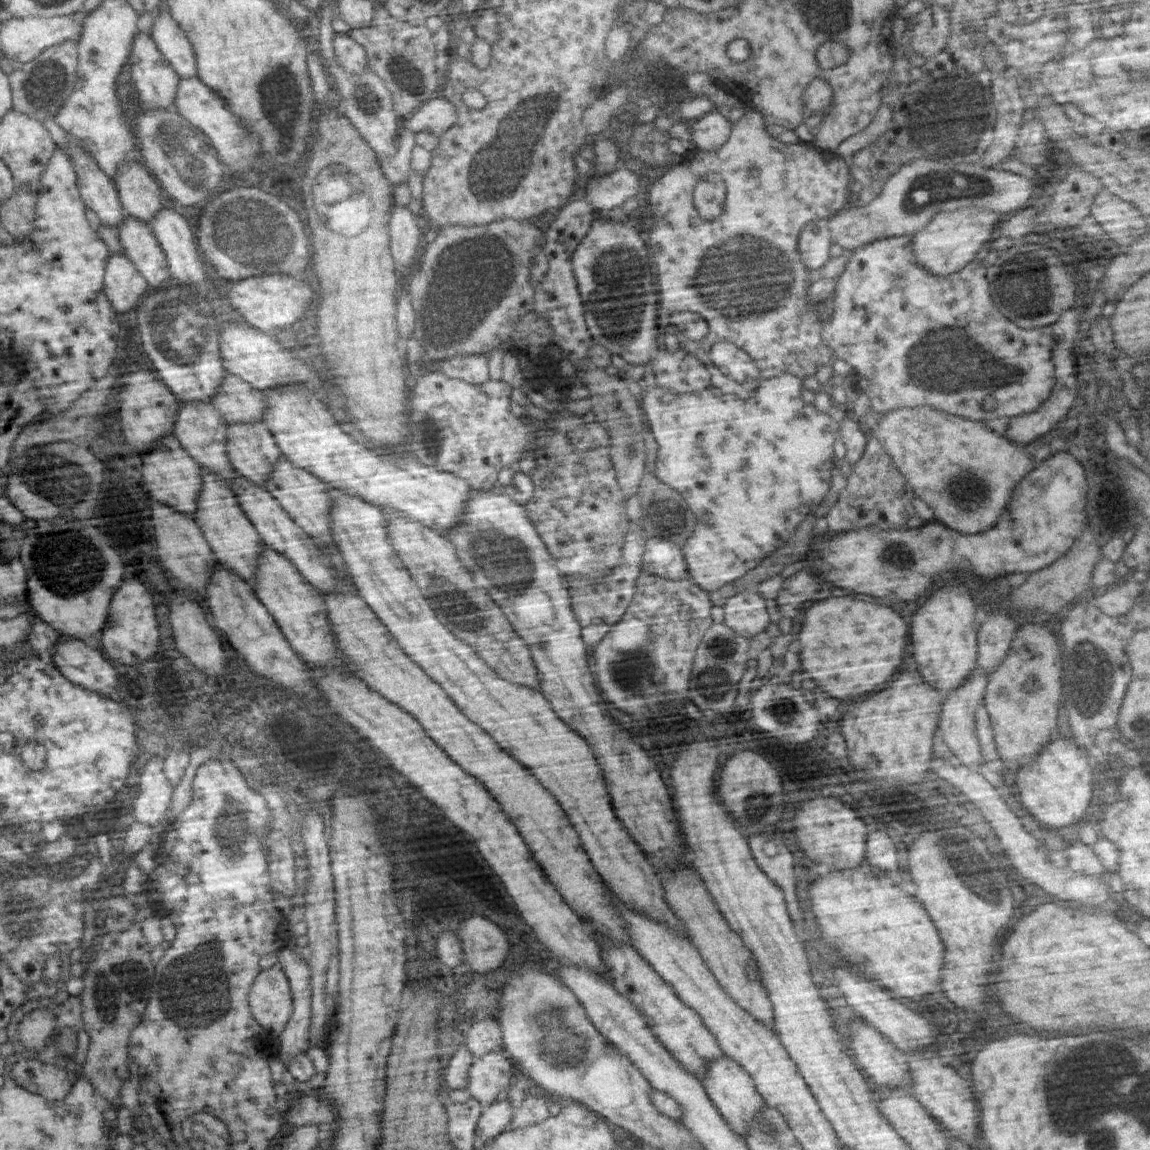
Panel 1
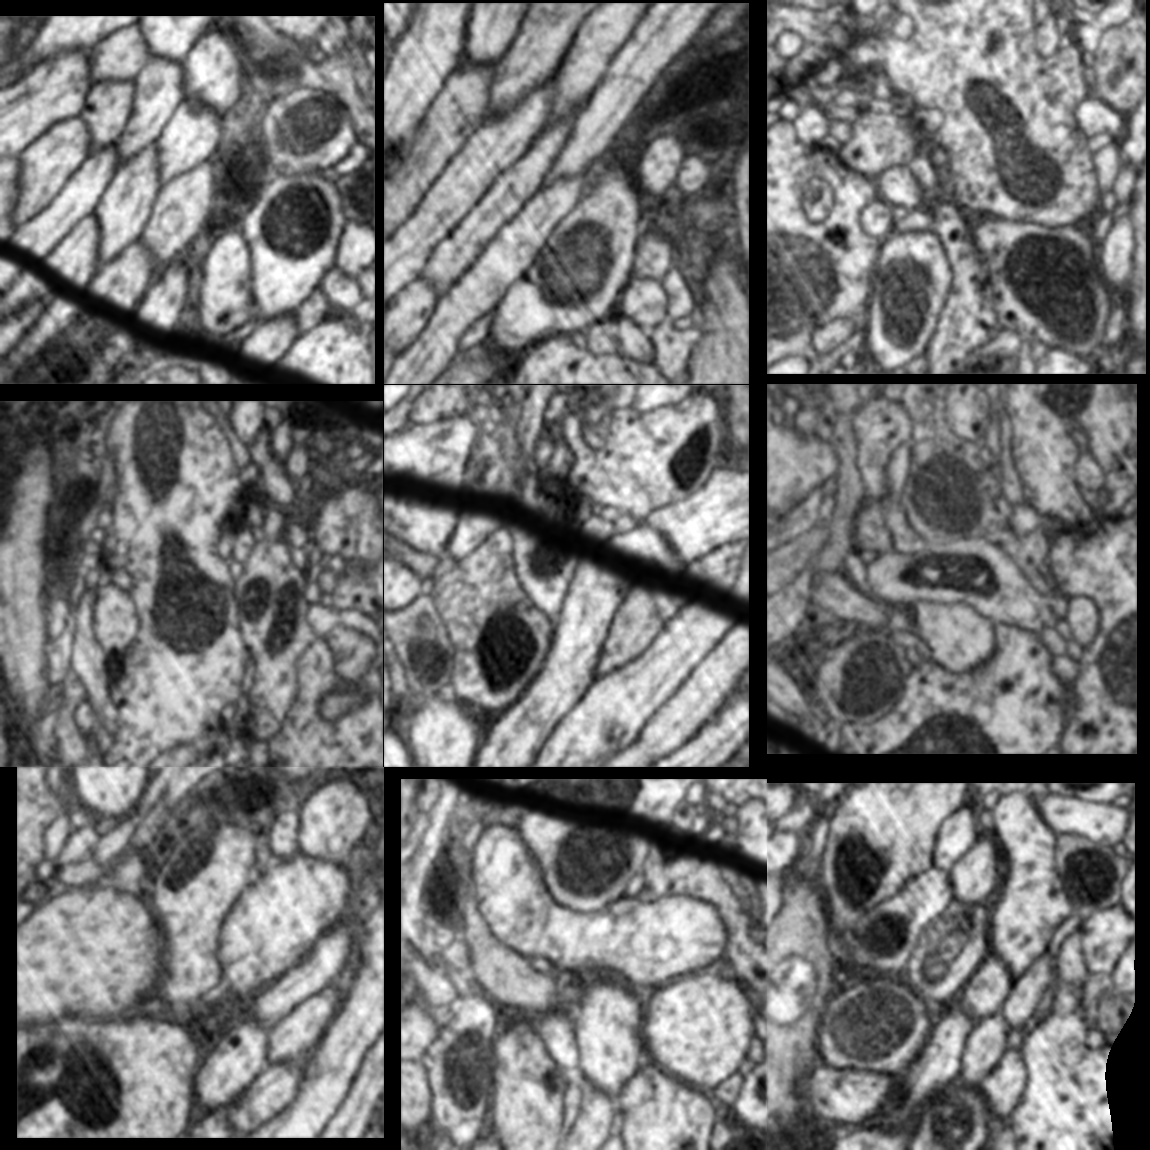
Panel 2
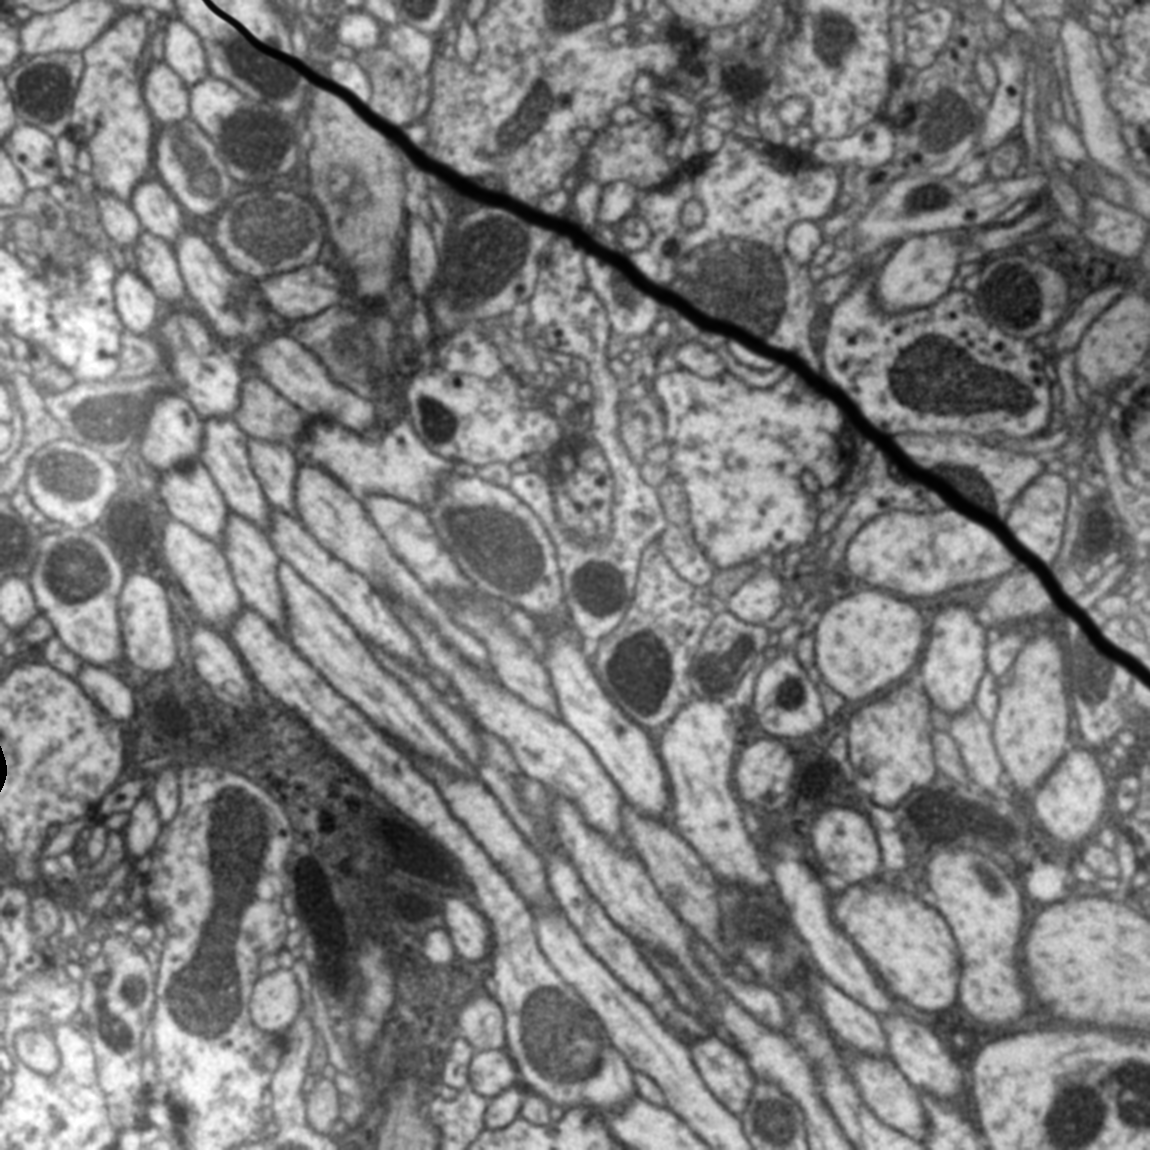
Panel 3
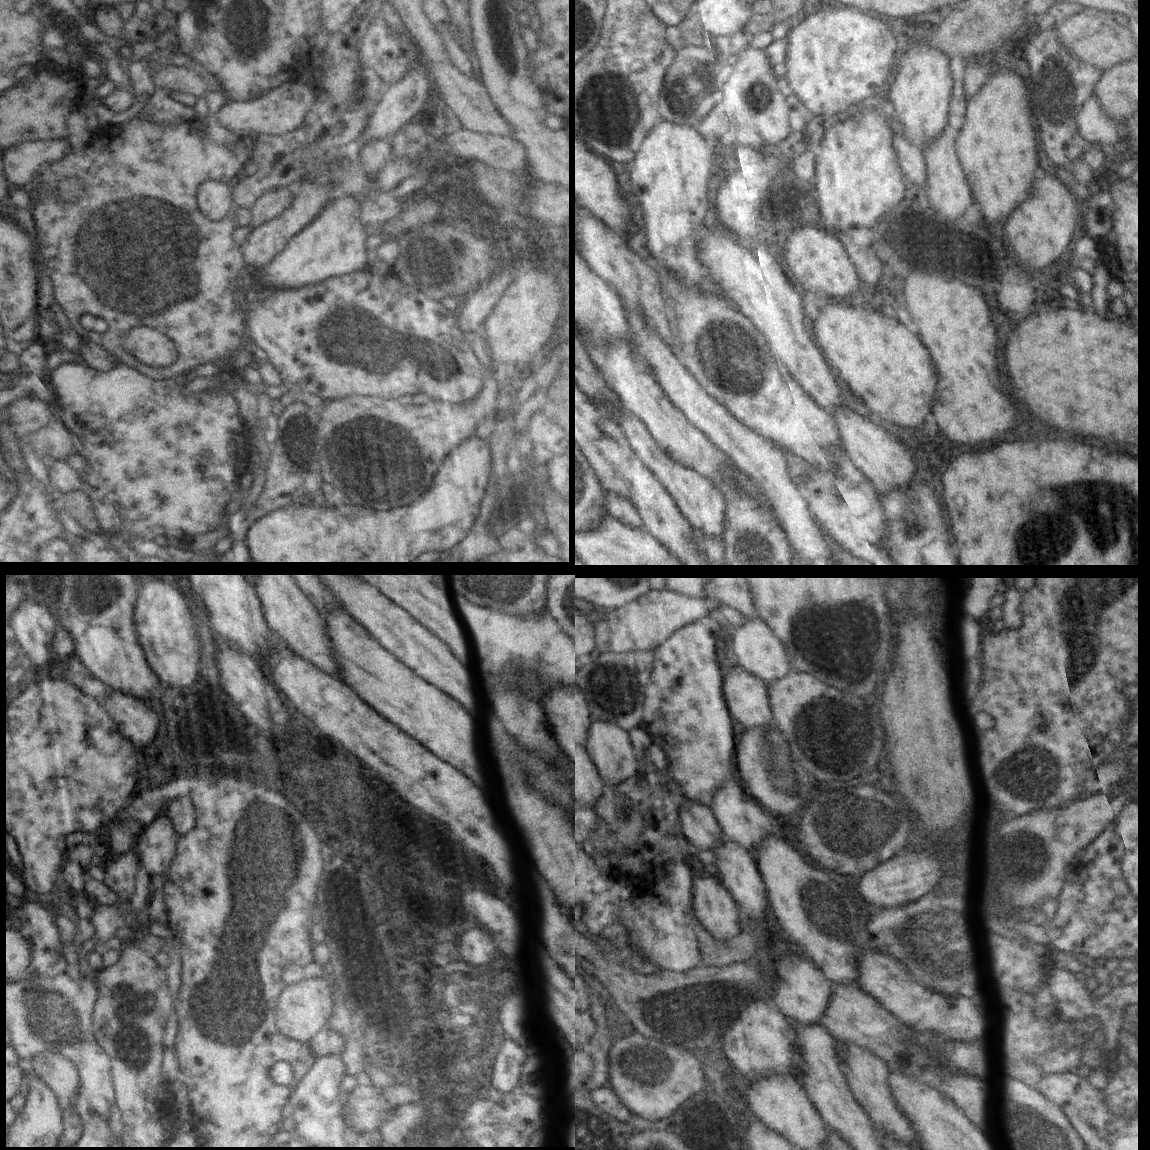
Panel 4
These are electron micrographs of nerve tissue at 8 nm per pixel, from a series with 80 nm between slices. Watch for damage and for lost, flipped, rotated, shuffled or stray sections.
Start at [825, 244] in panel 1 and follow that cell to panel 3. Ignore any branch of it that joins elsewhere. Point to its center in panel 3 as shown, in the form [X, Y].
[804, 239]

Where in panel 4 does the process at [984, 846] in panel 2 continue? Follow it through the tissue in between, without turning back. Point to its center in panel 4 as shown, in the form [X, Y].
[747, 698]

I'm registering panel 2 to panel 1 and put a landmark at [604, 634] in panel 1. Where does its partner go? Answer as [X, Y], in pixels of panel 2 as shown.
[539, 603]

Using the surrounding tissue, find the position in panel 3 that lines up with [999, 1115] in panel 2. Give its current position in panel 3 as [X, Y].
[138, 320]

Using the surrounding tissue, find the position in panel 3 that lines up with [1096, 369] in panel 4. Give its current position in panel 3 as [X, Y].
[1125, 957]

